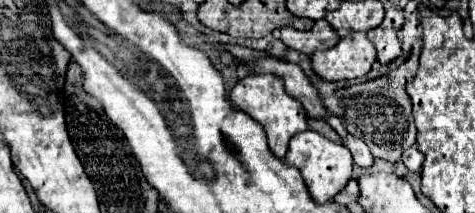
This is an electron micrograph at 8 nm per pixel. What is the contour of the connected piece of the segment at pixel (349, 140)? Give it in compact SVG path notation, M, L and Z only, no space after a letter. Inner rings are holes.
M347 136L347 138L343 138L343 146L349 148L349 152L353 154L353 160L355 160L357 166L369 168L373 164L373 156L369 152L369 146L363 140L359 140L355 136Z

